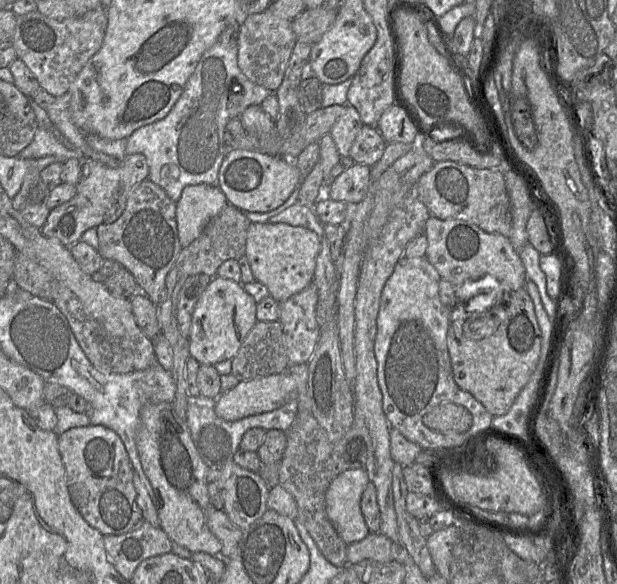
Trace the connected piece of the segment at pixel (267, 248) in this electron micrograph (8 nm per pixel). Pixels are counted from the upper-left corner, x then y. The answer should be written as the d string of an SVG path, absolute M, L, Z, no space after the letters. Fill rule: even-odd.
M252 223L248 229L245 257L256 281L265 285L278 303L284 302L313 282L321 238L312 230L286 223Z

